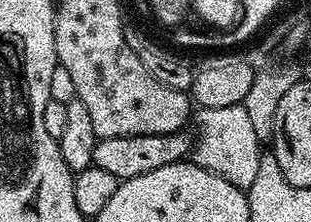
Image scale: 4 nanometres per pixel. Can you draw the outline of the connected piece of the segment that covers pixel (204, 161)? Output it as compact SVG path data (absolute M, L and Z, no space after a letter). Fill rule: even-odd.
M241 104L234 106L220 106L210 108L200 108L194 116L194 124L198 134L195 133L193 141L192 160L200 168L210 170L219 177L226 178L231 185L238 186L240 189L247 191L254 184L258 176L258 166L262 158L262 142L257 138L256 133L251 125L249 115Z

